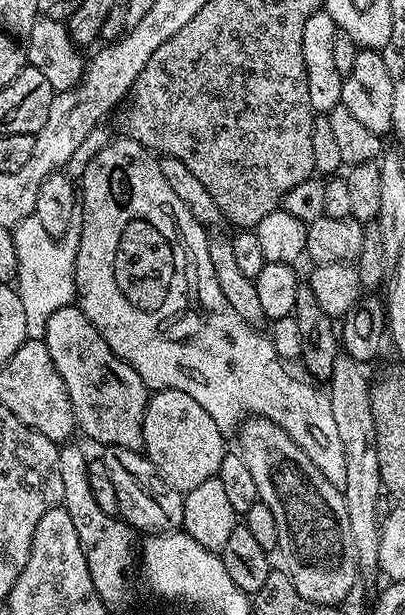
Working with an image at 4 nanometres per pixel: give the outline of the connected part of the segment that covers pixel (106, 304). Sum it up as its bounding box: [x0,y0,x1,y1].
[74,140,345,487]

